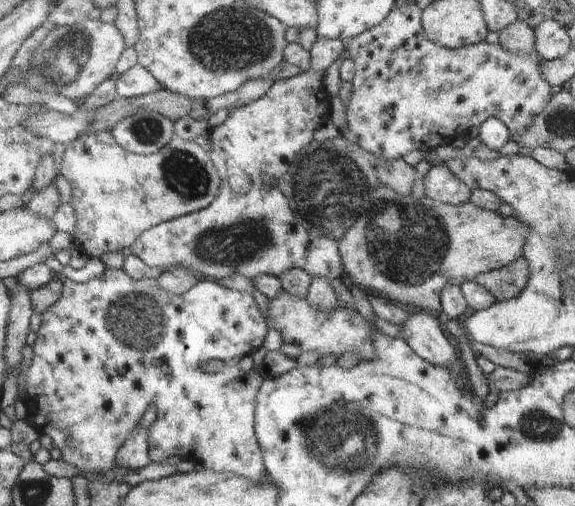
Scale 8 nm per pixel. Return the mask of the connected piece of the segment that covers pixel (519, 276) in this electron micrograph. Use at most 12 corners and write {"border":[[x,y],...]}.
{"border":[[526,260],[478,274],[471,281],[494,300],[518,296],[528,280]]}

